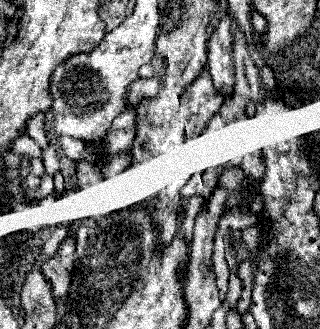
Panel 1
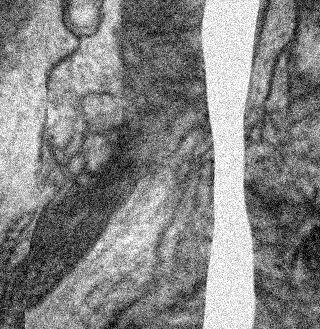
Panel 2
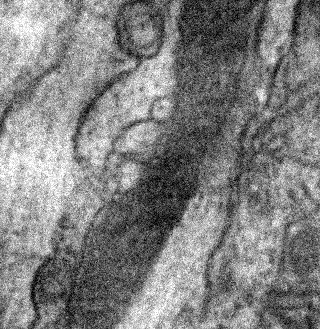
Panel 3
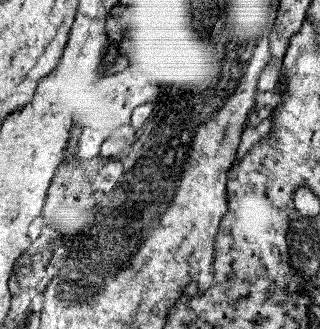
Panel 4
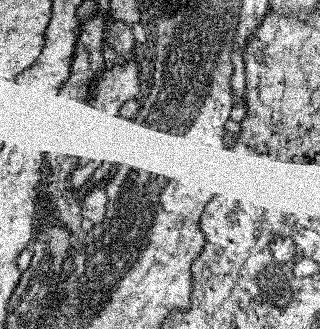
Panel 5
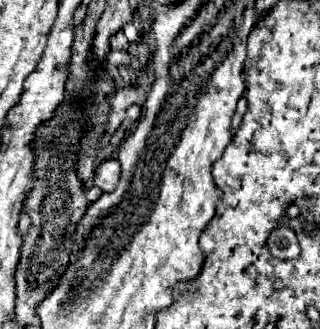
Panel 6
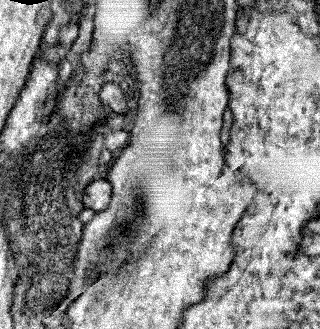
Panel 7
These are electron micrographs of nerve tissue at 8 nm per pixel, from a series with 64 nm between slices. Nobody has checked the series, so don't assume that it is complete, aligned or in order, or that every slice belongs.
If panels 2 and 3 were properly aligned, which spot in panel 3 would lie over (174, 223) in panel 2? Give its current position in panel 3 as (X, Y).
(220, 246)

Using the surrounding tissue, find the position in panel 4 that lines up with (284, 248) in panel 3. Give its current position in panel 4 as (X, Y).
(285, 242)

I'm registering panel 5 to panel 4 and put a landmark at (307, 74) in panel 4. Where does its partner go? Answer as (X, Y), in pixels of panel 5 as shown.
(277, 79)

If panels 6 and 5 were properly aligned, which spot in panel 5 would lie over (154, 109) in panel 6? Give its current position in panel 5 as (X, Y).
(148, 111)

